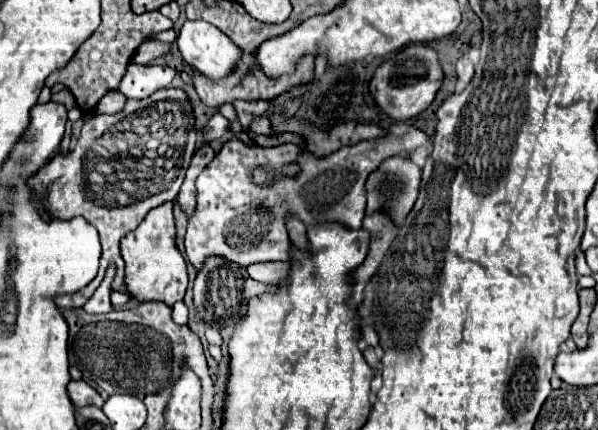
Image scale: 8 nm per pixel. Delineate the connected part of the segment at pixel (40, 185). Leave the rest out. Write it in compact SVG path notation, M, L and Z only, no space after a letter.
M170 87L170 89L156 91L146 99L138 99L138 101L128 99L124 109L114 113L114 115L96 115L94 119L90 119L82 127L76 149L72 149L66 155L60 155L58 159L52 159L48 165L44 165L36 173L34 179L28 181L34 197L44 201L44 203L40 203L42 219L64 219L64 221L68 221L72 217L84 217L88 223L92 223L98 229L98 235L100 235L102 252L98 275L94 277L94 281L90 281L78 293L54 297L54 303L60 309L82 307L92 297L92 293L98 289L98 285L102 283L110 263L116 265L116 277L112 281L112 289L124 287L124 261L122 261L120 249L118 249L120 239L128 231L132 231L146 217L146 213L150 209L154 209L166 201L176 199L180 185L184 181L186 169L190 165L194 145L196 145L196 131L194 131L194 115L192 115L190 101L182 89Z

